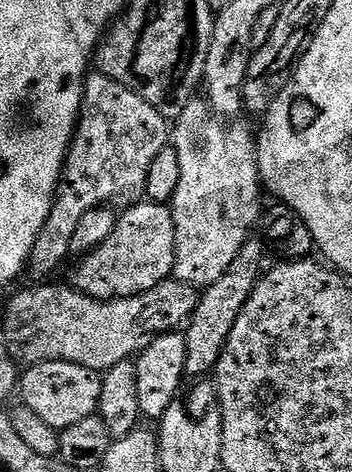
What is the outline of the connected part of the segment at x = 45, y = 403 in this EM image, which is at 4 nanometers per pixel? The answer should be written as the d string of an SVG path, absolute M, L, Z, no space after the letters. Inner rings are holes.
M45 362L30 365L25 375L19 379L19 397L25 401L32 417L45 423L50 431L60 432L87 420L98 413L97 405L101 399L102 375L81 367L79 364L65 362Z

